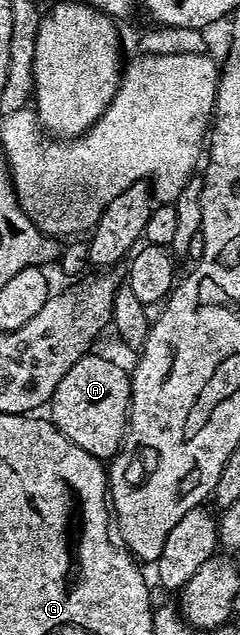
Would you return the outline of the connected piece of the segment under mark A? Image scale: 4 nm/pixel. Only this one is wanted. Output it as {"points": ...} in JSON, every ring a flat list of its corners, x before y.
{"points":[[86,354,63,374,55,394,47,405,48,419,63,435,71,438,75,446,83,446,87,454,105,462,116,456,119,445,125,441,129,427,130,373,115,366,107,358]]}

